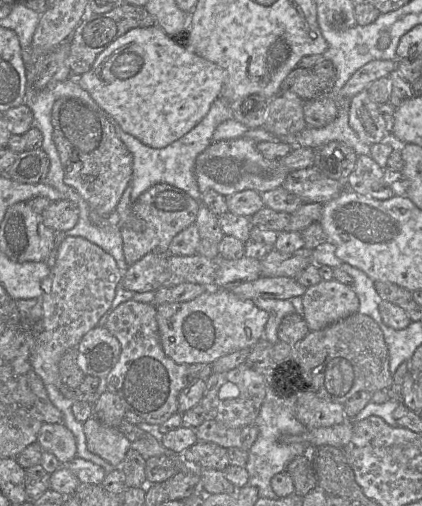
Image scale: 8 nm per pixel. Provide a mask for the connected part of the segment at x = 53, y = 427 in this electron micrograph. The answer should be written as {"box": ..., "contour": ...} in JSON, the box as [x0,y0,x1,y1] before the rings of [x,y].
{"box":[36,423,77,464],"contour":[[[44,423],[36,443],[43,451],[52,453],[60,464],[77,457],[75,436],[64,424]]]}

